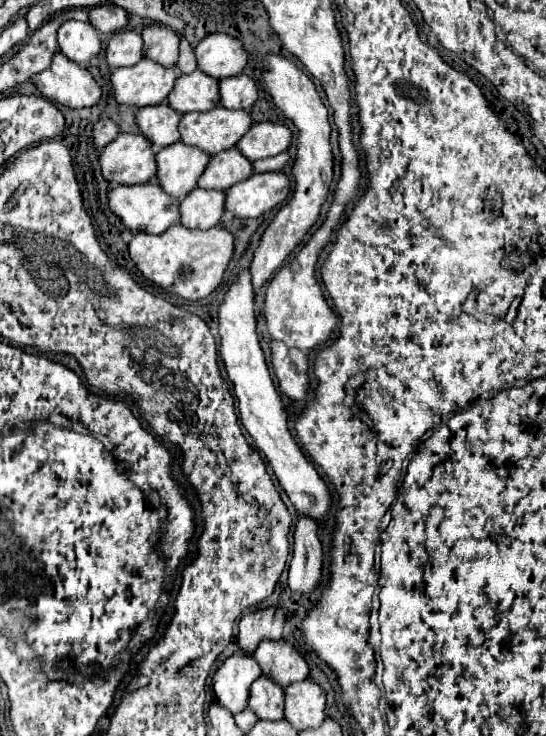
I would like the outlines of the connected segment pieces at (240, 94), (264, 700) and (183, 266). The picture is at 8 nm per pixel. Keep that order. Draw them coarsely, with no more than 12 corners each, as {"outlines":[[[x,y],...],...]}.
{"outlines":[[[247,74],[219,80],[221,106],[249,110],[257,86]],[[269,676],[251,684],[249,708],[281,720],[285,692]],[[175,224],[129,242],[143,276],[207,298],[233,258],[221,226]]]}

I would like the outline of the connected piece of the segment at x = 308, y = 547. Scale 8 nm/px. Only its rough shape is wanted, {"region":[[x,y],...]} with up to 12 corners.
{"region":[[315,520],[293,534],[289,588],[313,592],[323,578]]}

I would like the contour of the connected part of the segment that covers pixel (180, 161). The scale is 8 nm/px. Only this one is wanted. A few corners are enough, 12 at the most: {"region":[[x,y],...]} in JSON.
{"region":[[175,142],[157,154],[157,180],[183,198],[209,160],[201,148]]}

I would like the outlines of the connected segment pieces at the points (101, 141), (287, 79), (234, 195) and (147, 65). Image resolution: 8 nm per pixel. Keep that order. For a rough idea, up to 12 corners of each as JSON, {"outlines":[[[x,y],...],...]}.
{"outlines":[[[101,118],[93,128],[101,150],[119,136],[119,124]],[[277,54],[263,80],[299,128],[295,192],[263,232],[255,292],[319,220],[333,182],[329,112],[311,78]],[[283,172],[253,174],[225,192],[225,210],[257,218],[289,196]],[[143,58],[115,68],[119,104],[151,106],[167,100],[177,64]]]}

